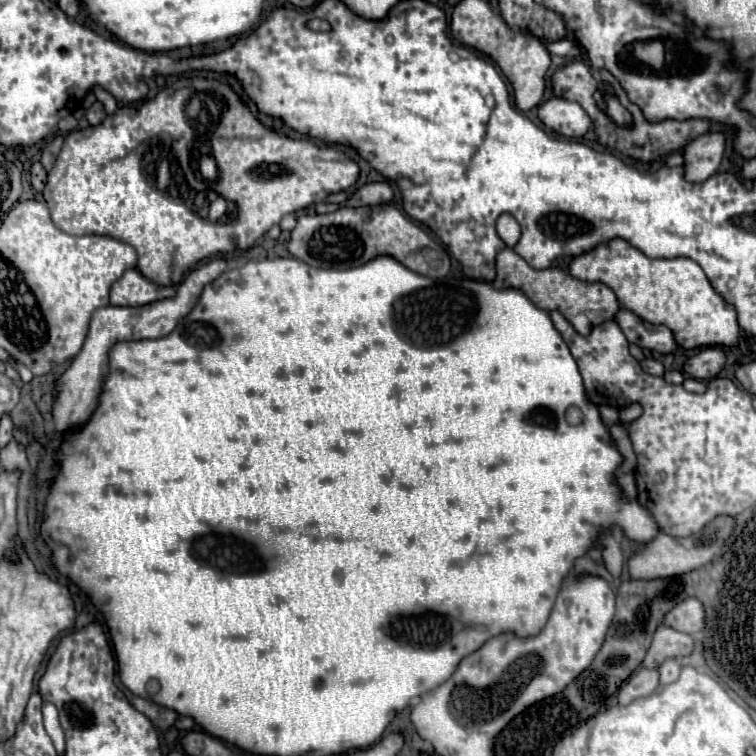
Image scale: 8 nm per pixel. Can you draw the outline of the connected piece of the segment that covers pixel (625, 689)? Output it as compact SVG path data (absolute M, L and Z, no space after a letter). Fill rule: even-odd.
M640 667L632 677L618 689L618 703L628 705L634 699L650 697L658 687L658 671Z

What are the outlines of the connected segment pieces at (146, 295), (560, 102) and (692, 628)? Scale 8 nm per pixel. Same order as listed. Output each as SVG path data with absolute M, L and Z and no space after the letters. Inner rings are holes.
M128 269L110 291L110 303L118 307L140 307L154 301L170 299L174 297L172 287L162 287L146 279L138 269Z
M552 97L538 107L540 121L564 137L582 137L590 127L588 113L574 101Z
M686 599L680 605L676 605L676 609L672 609L672 613L668 613L668 617L664 619L666 625L672 625L672 629L680 629L682 633L700 633L704 631L704 605L698 599ZM700 617L702 617L702 627L700 627Z

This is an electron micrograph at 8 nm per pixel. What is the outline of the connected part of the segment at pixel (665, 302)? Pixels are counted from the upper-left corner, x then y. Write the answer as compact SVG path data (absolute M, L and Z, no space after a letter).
M612 239L572 259L570 275L586 283L608 285L624 309L630 309L648 323L670 327L684 349L738 345L740 327L736 309L710 285L702 267L688 257L650 259L628 241Z

